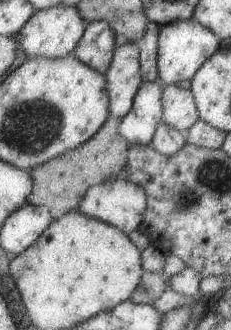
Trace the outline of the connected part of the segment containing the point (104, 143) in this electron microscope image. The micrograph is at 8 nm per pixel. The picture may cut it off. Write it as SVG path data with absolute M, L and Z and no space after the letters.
M108 115L91 138L29 170L32 189L25 202L46 206L52 220L58 219L66 212L77 211L78 204L91 185L115 179L119 170L125 166L129 144L118 133L119 123L120 118Z

